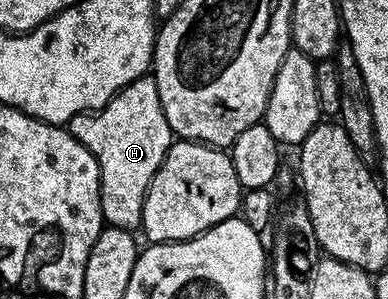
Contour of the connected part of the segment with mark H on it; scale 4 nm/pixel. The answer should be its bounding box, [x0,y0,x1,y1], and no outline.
[68,77,168,232]

